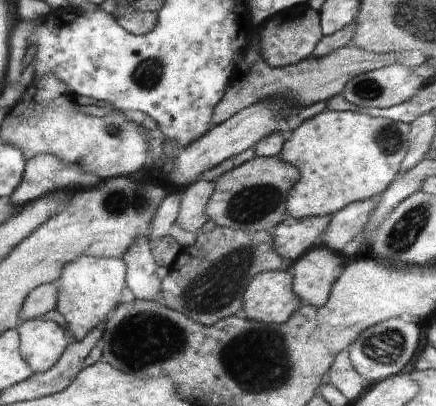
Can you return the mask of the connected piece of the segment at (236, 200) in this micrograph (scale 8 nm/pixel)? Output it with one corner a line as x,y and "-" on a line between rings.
255,155
252,160
221,174
213,181
216,190
205,211
219,227
272,233
288,216
289,192
300,180
300,169
280,156
266,158

